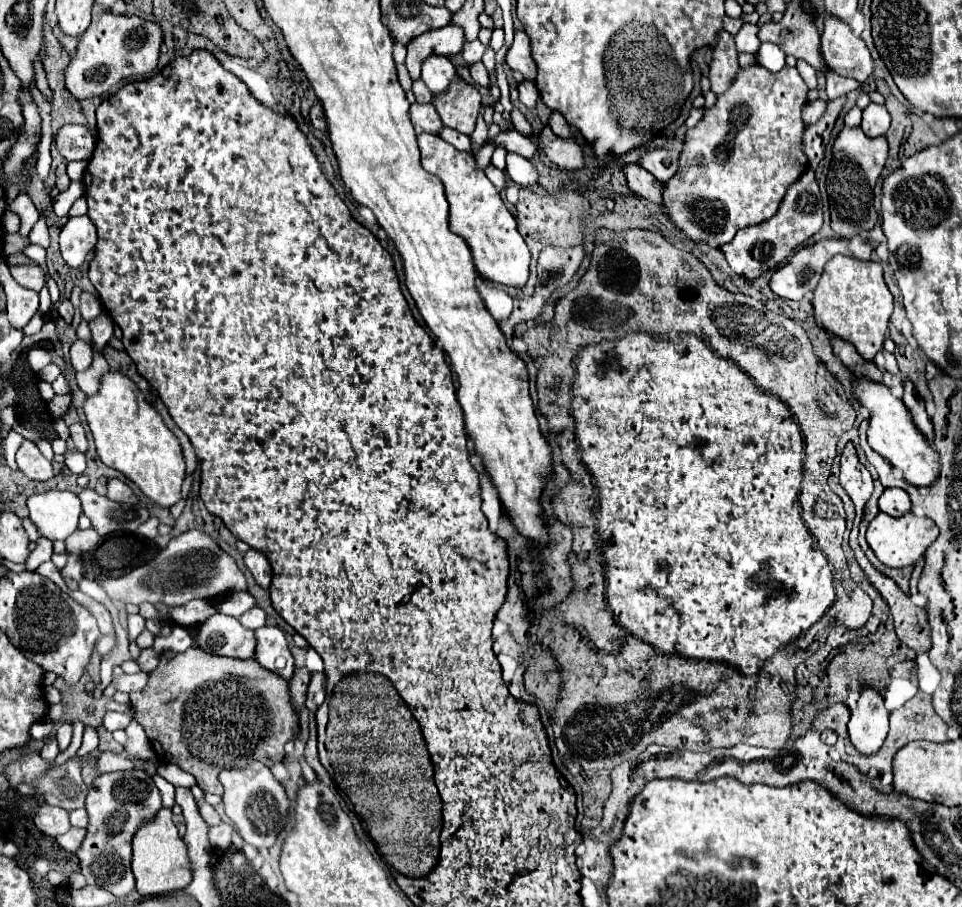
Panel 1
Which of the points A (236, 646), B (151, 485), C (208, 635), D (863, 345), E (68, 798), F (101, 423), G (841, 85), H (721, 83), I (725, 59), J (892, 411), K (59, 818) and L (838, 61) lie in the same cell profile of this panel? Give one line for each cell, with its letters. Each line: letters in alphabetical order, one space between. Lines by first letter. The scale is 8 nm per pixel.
A C
B F
D
E
G
H I
J
K
L

